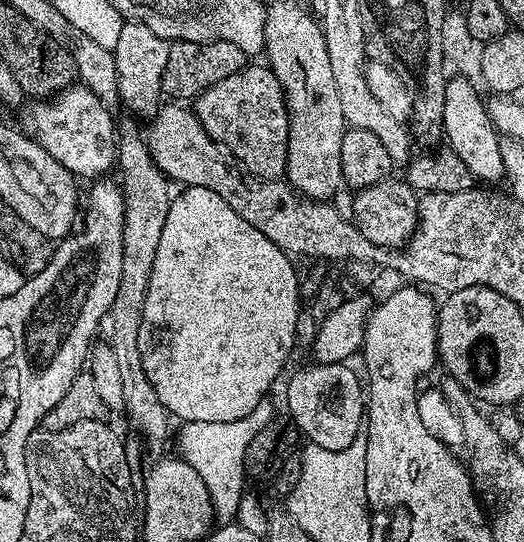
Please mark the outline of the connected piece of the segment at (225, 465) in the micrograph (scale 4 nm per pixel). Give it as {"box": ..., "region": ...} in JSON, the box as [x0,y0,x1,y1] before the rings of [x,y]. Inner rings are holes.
{"box":[177,401,276,524],"region":[[[263,401],[248,413],[248,417],[240,417],[240,421],[192,421],[182,423],[178,431],[177,454],[196,473],[200,473],[200,481],[208,489],[208,497],[214,506],[214,517],[219,524],[231,522],[240,509],[240,501],[247,490],[246,450],[248,441],[268,425],[276,417],[276,411],[270,401]]]}

